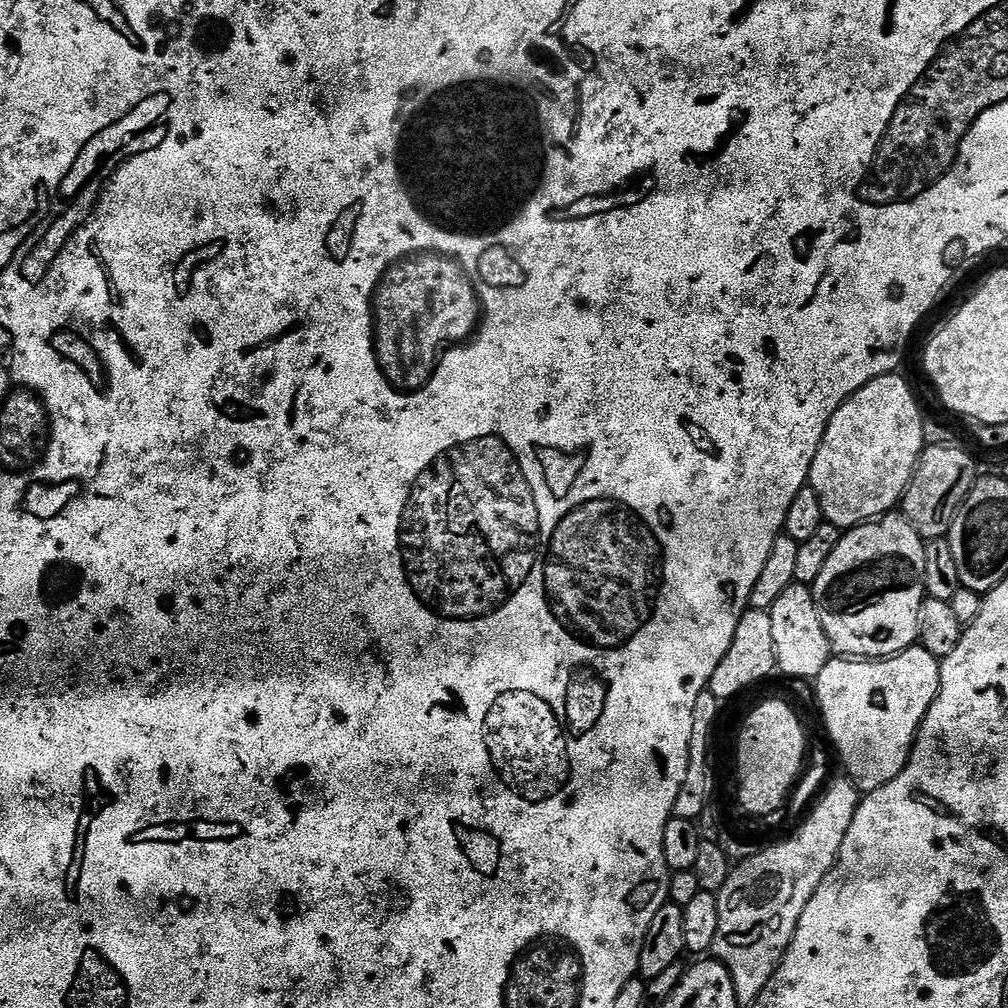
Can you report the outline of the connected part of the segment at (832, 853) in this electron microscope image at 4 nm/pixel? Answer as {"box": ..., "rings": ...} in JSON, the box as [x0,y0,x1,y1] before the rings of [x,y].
{"box":[711,783,862,1006],"rings":[[[840,783],[829,792],[816,814],[808,822],[807,828],[800,833],[799,839],[792,843],[781,845],[778,849],[762,850],[762,854],[754,854],[748,859],[741,859],[740,865],[733,867],[728,874],[728,881],[718,893],[718,934],[714,938],[711,951],[715,959],[725,964],[734,982],[734,990],[738,1002],[742,1006],[755,1005],[756,999],[770,982],[770,978],[778,970],[782,958],[792,941],[794,930],[798,926],[798,918],[802,918],[802,910],[806,910],[806,902],[818,890],[822,878],[836,864],[840,855],[840,847],[846,838],[846,830],[850,830],[850,822],[854,822],[854,814],[858,810],[862,793],[853,784]]]}

